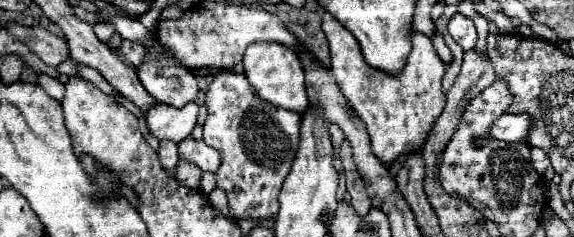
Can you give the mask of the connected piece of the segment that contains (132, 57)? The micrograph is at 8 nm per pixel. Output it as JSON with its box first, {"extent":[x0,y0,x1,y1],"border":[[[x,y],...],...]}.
{"extent":[123,41,145,67],"border":[[[123,41],[123,59],[131,65],[131,67],[139,67],[141,61],[145,57],[145,49],[141,43],[131,43],[131,41]]]}

